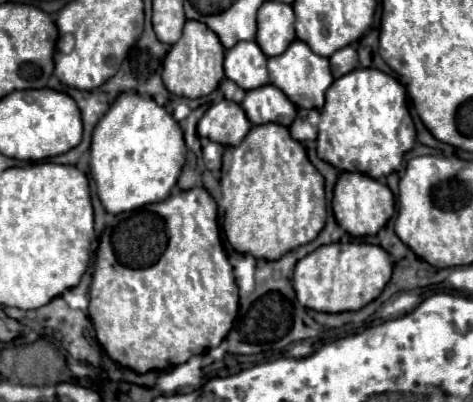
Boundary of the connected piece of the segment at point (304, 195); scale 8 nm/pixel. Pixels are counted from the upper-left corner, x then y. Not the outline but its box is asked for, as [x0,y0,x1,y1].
[221,123,325,259]

